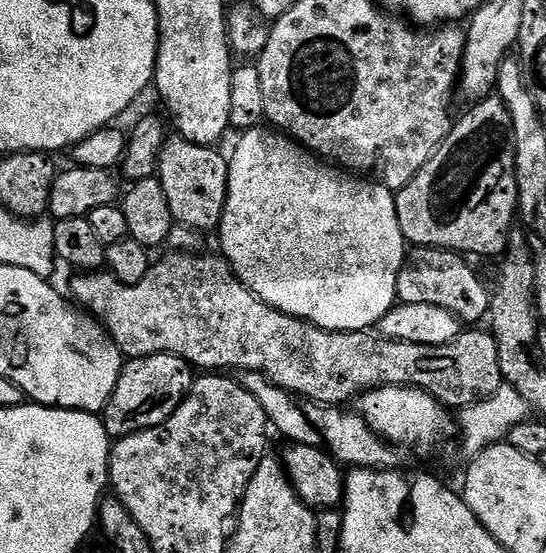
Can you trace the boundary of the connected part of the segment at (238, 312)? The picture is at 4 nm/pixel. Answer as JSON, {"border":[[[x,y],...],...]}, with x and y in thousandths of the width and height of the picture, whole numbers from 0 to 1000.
{"border":[[[317,454],[302,470],[288,477],[284,472],[273,483],[267,503],[251,514],[225,514],[216,510],[216,503],[183,488],[134,497],[139,499],[132,506],[137,548],[189,588],[229,646],[310,637],[359,669],[423,669],[432,676],[476,673],[502,700],[544,720],[573,723],[577,731],[630,734],[636,723],[650,725],[687,702],[766,702],[822,740],[848,741],[897,720],[897,712],[910,709],[923,694],[923,678],[912,662],[912,626],[899,599],[850,597],[837,615],[817,626],[766,626],[751,618],[707,615],[679,599],[597,600],[592,593],[570,591],[553,579],[540,579],[537,571],[482,550],[432,501],[432,490],[416,470],[401,461],[374,461]]]}

